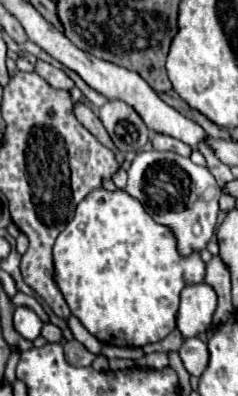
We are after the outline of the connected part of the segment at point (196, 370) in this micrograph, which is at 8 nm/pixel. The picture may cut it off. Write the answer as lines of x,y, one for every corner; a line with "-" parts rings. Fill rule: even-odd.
198,337
184,339
178,353
180,353
180,359
190,375
200,377
204,373
204,367
208,367
208,347

